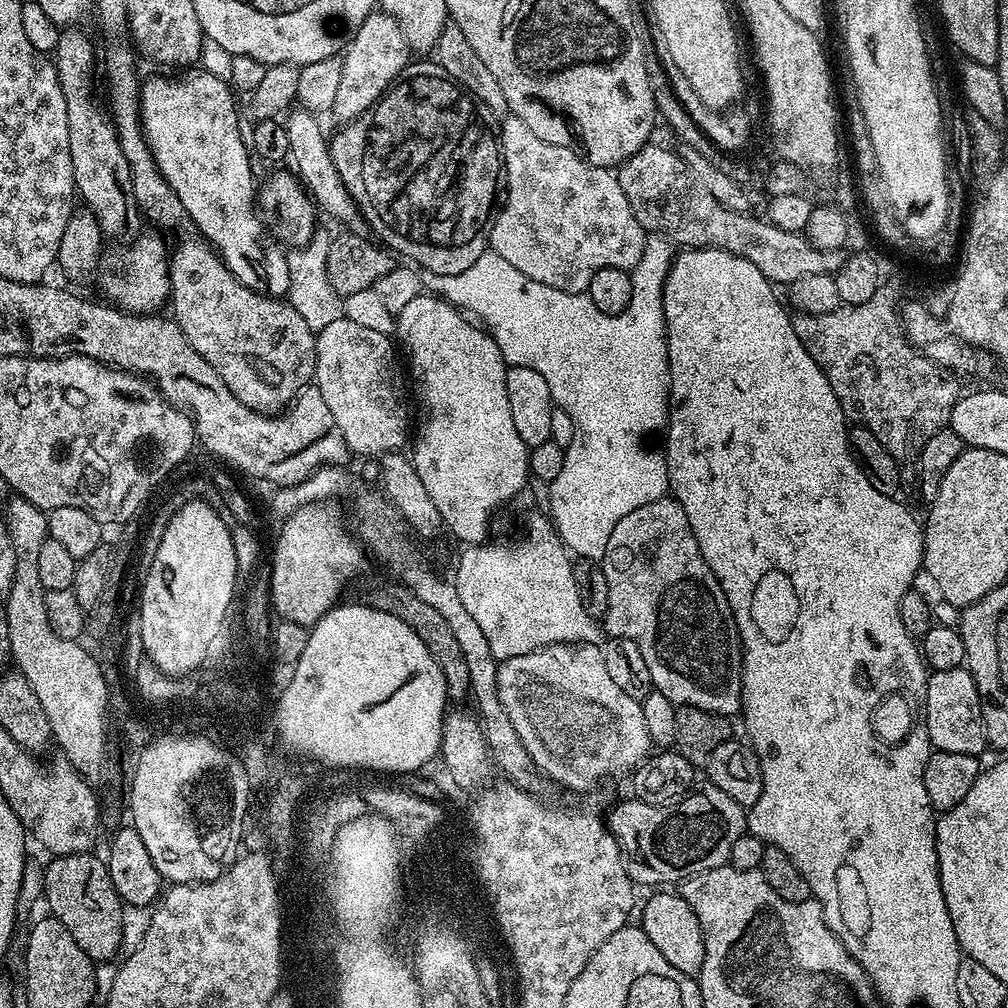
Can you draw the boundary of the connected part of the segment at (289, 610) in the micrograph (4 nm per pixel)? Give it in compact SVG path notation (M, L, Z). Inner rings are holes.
M317 503L305 505L297 512L290 514L283 521L280 537L276 540L276 549L272 552L272 570L269 590L271 592L271 611L280 620L289 620L298 626L311 629L321 618L341 603L348 583L364 568L365 549L351 531L344 529L344 520L336 514L335 503Z

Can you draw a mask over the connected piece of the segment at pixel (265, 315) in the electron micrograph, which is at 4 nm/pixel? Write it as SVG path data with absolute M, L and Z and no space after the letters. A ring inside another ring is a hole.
M199 235L184 236L177 242L176 248L171 249L170 259L168 262L168 291L170 293L170 308L172 304L171 315L176 321L176 325L182 330L182 334L186 338L186 342L190 342L190 346L194 346L194 350L198 350L198 354L202 358L206 358L206 362L210 362L210 366L214 370L214 374L218 374L218 378L222 378L222 382L230 390L230 394L234 398L238 398L238 402L250 406L253 413L256 414L279 414L291 405L296 399L296 395L300 393L301 388L307 388L313 383L316 375L316 332L306 324L305 319L294 310L294 306L288 303L287 299L277 298L275 296L263 296L254 290L250 290L246 286L242 286L242 282L236 280L233 274L223 260L214 251L211 244Z

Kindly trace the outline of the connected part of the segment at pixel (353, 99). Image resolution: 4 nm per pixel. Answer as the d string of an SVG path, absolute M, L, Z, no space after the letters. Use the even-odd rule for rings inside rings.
M372 11L366 18L366 22L362 22L362 26L358 26L358 30L352 35L352 39L348 41L348 47L342 53L342 79L338 85L338 94L334 97L331 115L337 116L340 122L356 120L396 83L409 63L410 49L396 19L388 12Z

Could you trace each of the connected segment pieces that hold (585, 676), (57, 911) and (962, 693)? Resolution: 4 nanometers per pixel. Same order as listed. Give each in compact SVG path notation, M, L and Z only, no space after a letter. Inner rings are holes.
M551 644L548 648L539 648L530 654L518 654L501 659L498 663L498 698L502 700L502 710L510 717L510 723L514 730L518 730L518 738L522 738L522 746L526 746L526 754L535 762L537 769L544 772L550 779L566 788L573 788L576 792L582 792L586 788L592 788L599 780L607 776L616 776L619 772L631 773L636 765L641 763L649 755L653 742L647 733L645 719L643 718L643 706L641 701L630 698L619 688L610 674L606 674L606 658L603 651L594 644Z
M87 851L52 856L44 872L44 896L48 899L50 915L70 930L70 938L82 946L93 962L101 962L121 951L124 904L114 890L114 882L110 882L107 863L92 855Z
M967 667L938 670L929 675L924 717L928 737L935 751L979 757L980 751L986 748L978 686L974 686L974 678L968 673Z

